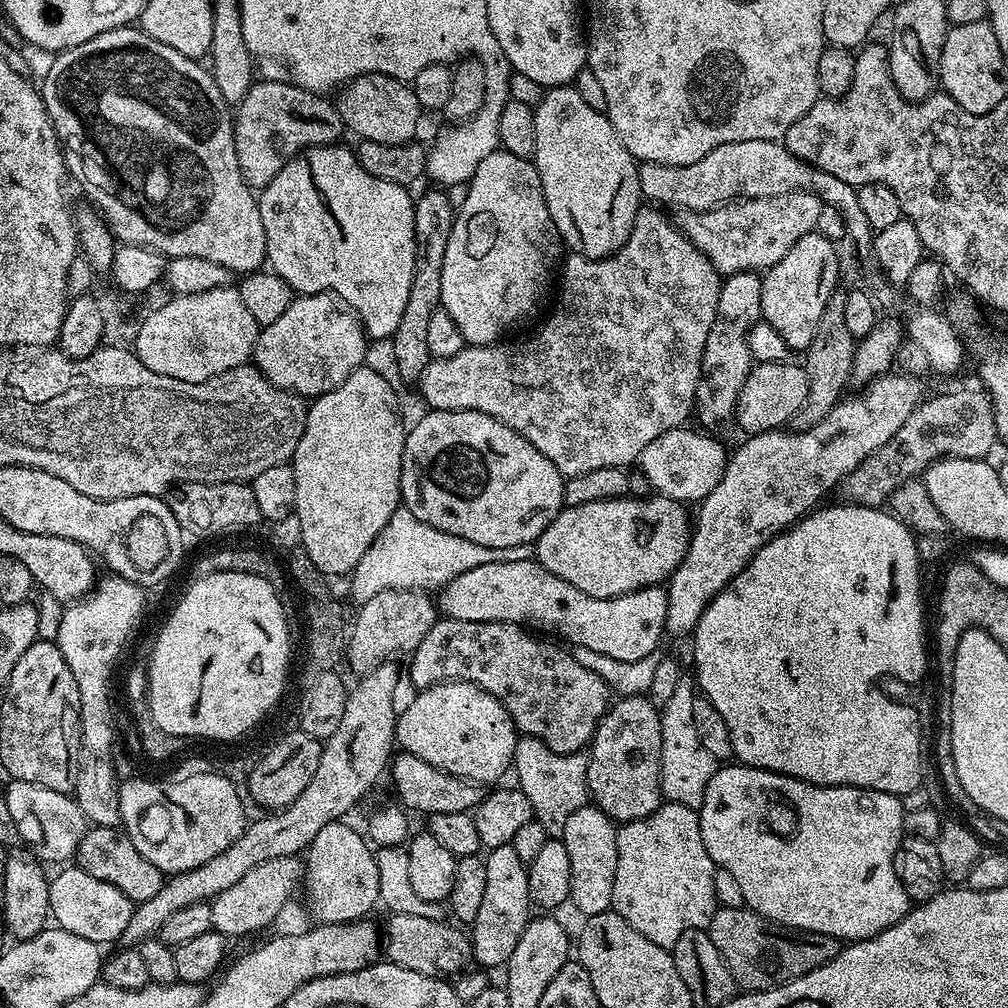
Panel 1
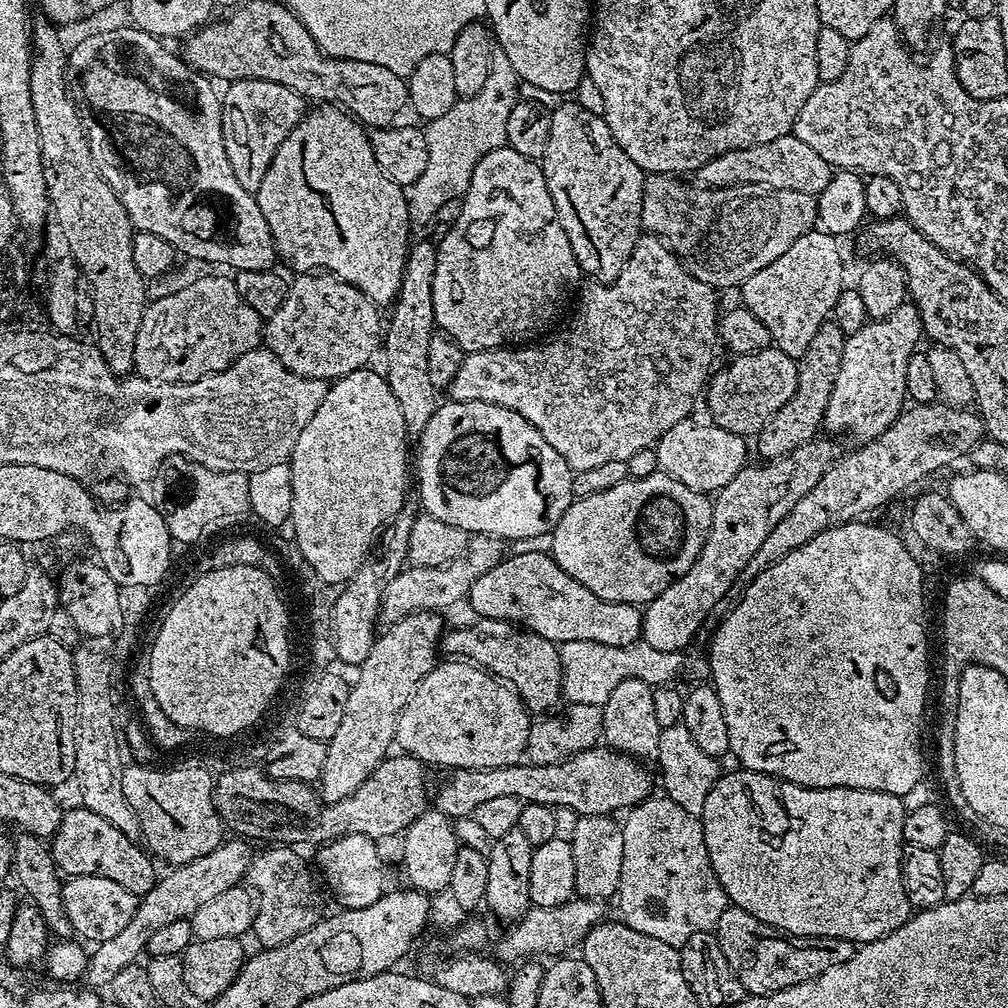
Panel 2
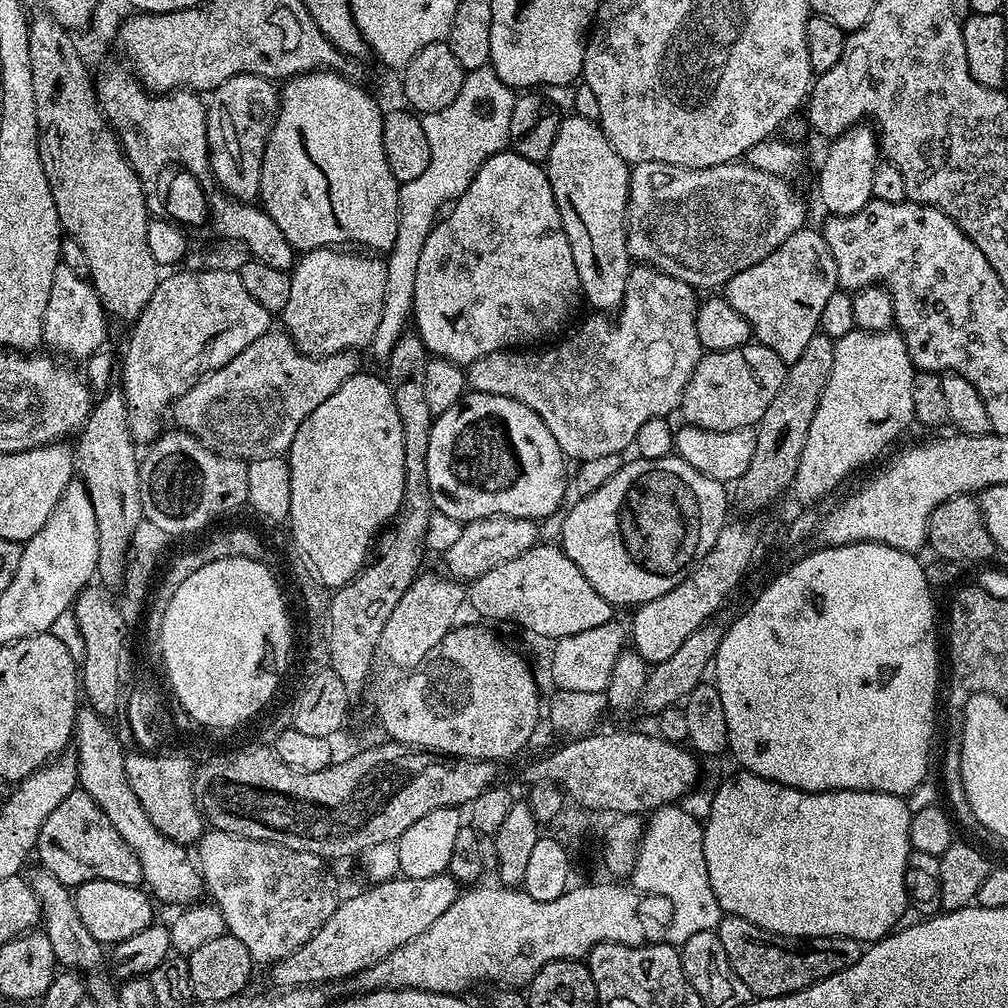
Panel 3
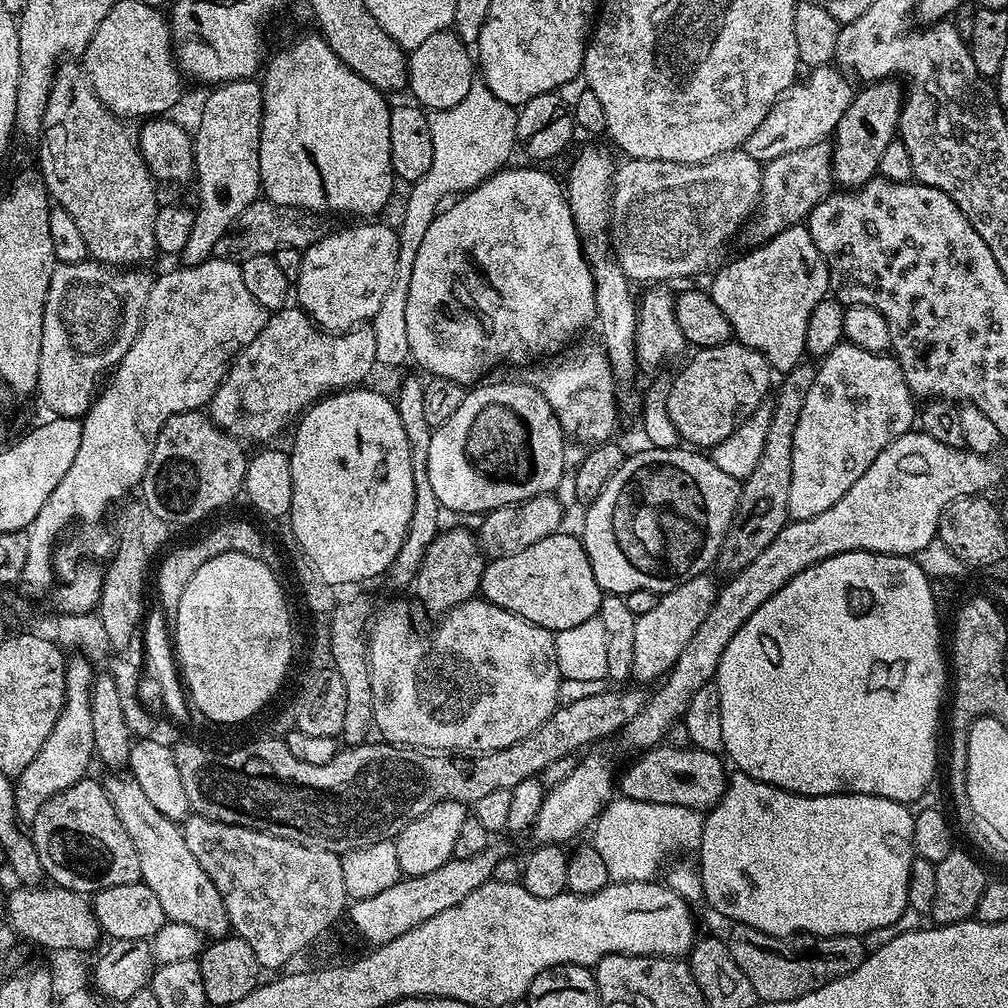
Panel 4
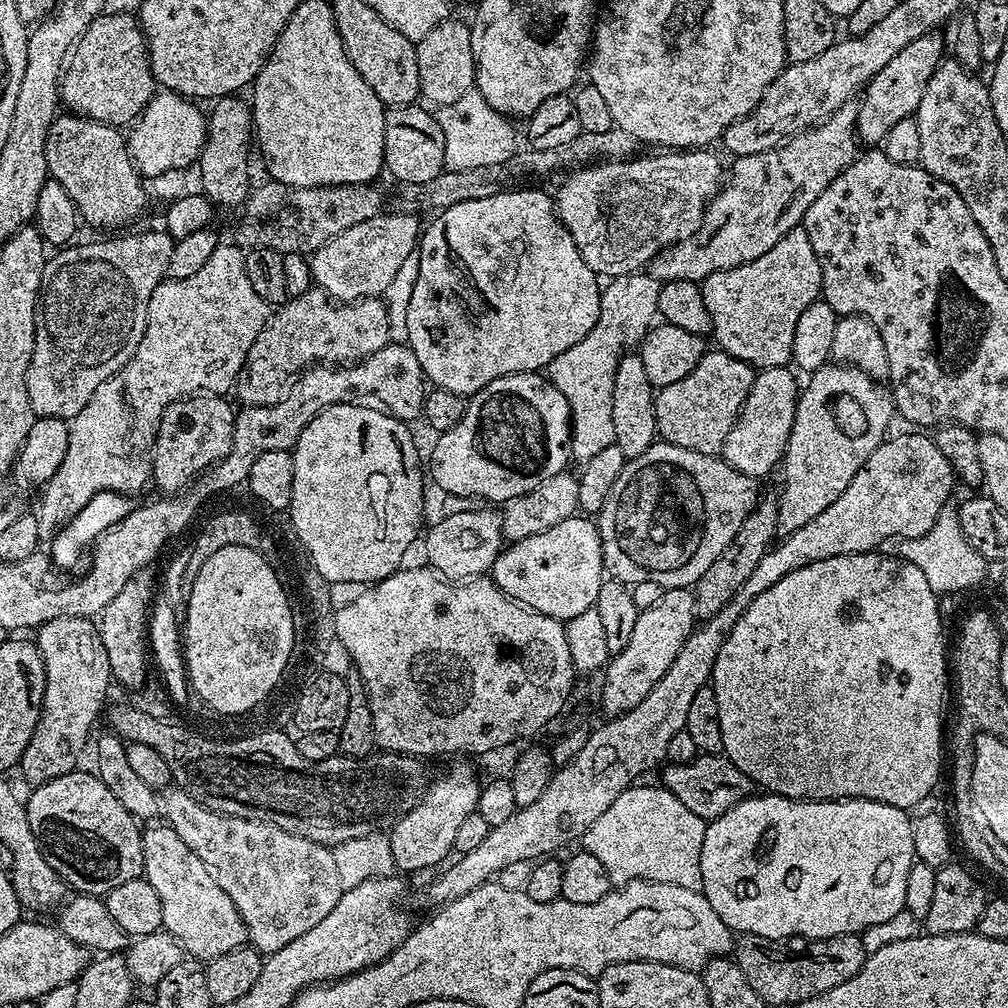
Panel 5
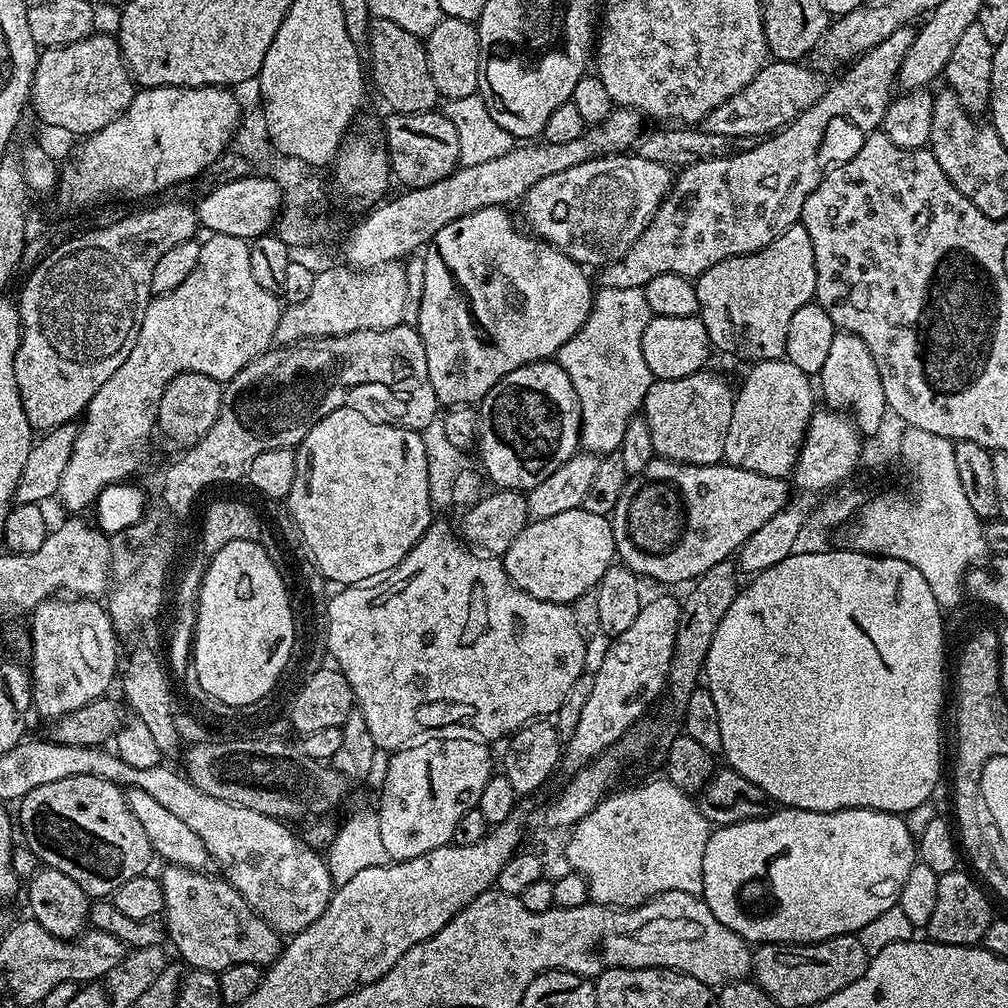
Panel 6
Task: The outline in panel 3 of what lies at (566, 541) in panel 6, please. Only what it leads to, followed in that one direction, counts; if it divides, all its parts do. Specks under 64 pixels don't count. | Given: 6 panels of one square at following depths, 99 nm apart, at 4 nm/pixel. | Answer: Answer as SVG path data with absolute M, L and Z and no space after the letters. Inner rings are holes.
M538 542L526 554L486 570L466 588L466 604L488 620L509 620L536 636L555 642L602 626L614 619L614 608L586 582L586 574L570 562L564 549L552 542Z

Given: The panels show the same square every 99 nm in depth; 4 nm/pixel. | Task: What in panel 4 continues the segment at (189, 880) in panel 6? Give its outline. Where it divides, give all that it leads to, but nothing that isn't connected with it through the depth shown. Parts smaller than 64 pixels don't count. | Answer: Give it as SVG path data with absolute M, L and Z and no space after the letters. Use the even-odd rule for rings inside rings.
M108 774L108 777L103 777L102 783L110 798L110 806L114 806L114 814L118 814L122 826L126 826L126 834L130 834L130 842L134 842L134 850L138 850L141 881L146 886L150 886L154 894L158 894L158 902L162 905L165 921L173 920L182 922L186 926L194 926L194 930L198 930L205 938L229 935L230 925L226 906L222 902L222 894L218 894L218 886L210 882L210 874L206 874L206 870L198 866L198 858L190 854L183 827L177 821L166 818L166 814L162 814L150 803L150 798L146 798L142 786L138 786L138 782L131 774Z

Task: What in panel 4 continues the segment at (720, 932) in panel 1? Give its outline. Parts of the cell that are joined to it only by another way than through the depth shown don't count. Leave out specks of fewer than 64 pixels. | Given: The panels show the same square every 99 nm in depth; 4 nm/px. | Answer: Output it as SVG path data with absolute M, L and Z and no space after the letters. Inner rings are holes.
M745 924L735 925L731 930L733 932L726 936L730 958L738 962L738 970L742 970L750 986L754 986L757 1001L765 1005L797 1000L838 978L846 978L846 974L862 966L866 955L863 939L858 936L825 936L817 939L809 952L792 956L792 948L788 945L791 943L787 939L754 930Z

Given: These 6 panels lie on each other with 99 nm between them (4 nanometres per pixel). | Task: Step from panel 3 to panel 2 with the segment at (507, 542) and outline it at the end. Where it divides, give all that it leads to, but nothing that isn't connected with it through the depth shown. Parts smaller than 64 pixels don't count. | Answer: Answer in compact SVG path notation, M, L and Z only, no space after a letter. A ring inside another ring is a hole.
M476 534L469 539L468 545L464 547L464 553L448 564L421 568L405 567L404 571L399 572L386 586L380 603L380 620L384 622L401 620L412 612L443 613L444 608L450 607L451 604L456 604L459 600L461 603L467 597L470 586L474 586L474 582L482 578L486 570L494 570L494 566L498 566L505 555L506 544L500 537Z

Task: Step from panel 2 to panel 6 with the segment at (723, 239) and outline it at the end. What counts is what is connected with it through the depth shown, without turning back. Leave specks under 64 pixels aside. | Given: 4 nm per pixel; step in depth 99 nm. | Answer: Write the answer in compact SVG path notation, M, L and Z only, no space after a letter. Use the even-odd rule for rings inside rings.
M639 154L630 155L598 156L578 166L570 166L570 170L562 170L558 174L550 174L550 178L539 180L522 197L524 220L529 224L527 227L531 235L539 236L547 244L554 245L559 252L565 252L576 264L592 270L599 270L605 264L621 260L634 246L634 242L638 242L674 188L674 172L669 165L647 160Z

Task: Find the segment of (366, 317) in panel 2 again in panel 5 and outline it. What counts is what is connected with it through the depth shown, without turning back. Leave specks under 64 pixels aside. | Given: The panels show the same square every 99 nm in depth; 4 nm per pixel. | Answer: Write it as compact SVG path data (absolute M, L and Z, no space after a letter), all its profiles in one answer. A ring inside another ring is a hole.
M385 211L350 230L342 230L333 240L311 253L312 278L315 287L328 293L337 302L379 297L394 282L394 274L405 258L417 251L422 235L421 217L410 212Z

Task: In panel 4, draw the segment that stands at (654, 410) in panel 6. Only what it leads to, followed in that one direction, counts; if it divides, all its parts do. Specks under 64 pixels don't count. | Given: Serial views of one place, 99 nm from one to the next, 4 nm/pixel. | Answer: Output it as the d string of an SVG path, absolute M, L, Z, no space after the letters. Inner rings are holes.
M739 342L697 348L691 354L693 356L689 358L688 365L673 378L672 384L667 385L666 408L669 410L670 420L674 422L679 439L685 445L696 450L710 450L718 442L730 438L738 421L750 418L750 414L754 414L754 410L758 410L767 401L764 399L768 396L768 387L772 384L774 373L764 355Z

